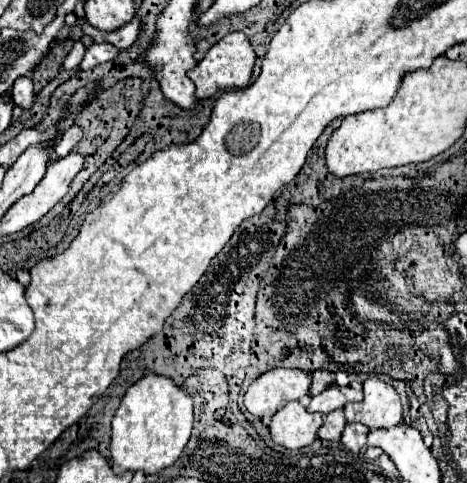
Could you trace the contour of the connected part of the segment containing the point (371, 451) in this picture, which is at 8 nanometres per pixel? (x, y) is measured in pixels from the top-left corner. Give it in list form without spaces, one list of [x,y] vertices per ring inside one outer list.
[[[346,424],[344,432],[342,432],[342,444],[356,456],[364,458],[364,460],[374,460],[382,454],[380,448],[372,448],[366,442],[368,436],[368,428],[364,428],[362,424]]]

